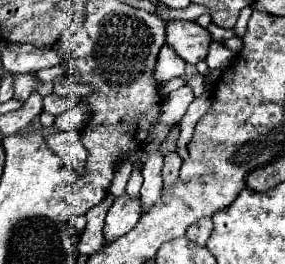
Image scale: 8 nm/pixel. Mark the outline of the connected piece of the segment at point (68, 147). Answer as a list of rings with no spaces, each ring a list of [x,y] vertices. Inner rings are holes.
[[[62,131],[62,133],[56,133],[56,135],[48,135],[46,143],[65,162],[69,162],[78,175],[82,175],[88,151],[80,143],[80,133],[78,131]]]

